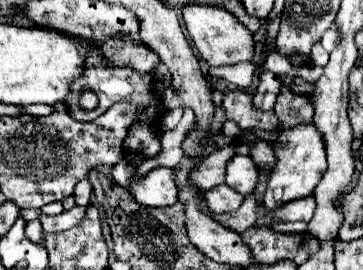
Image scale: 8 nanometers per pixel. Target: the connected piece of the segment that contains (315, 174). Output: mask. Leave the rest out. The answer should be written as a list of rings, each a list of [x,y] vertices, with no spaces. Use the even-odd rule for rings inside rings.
[[[314,122],[298,124],[294,128],[282,130],[278,138],[272,142],[272,152],[276,154],[276,166],[270,172],[270,180],[268,180],[264,202],[262,202],[262,206],[268,210],[274,210],[276,206],[288,200],[310,196],[326,170],[326,146]]]

